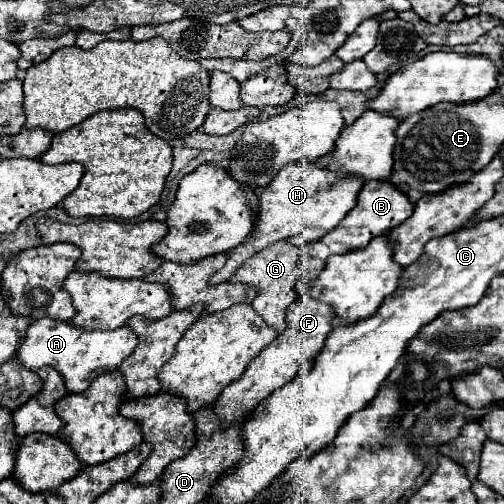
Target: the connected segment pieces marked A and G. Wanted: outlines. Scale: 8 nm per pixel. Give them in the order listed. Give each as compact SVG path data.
M45 317L29 325L27 335L17 349L17 359L23 367L31 371L37 371L43 365L57 369L57 373L65 381L67 391L79 393L85 391L95 377L113 371L125 357L133 353L135 345L137 345L137 335L127 325L113 331L85 331L73 327L71 323L53 321Z
M279 241L275 245L269 245L267 249L259 251L255 257L247 259L239 271L235 271L235 275L231 275L229 283L245 283L245 285L253 285L257 287L257 297L253 299L251 307L257 311L257 315L261 315L261 319L273 327L277 333L283 333L285 329L285 309L297 299L297 291L295 291L295 283L299 277L309 277L313 279L317 275L317 271L311 273L301 273L301 253L295 245L287 243L287 241Z

